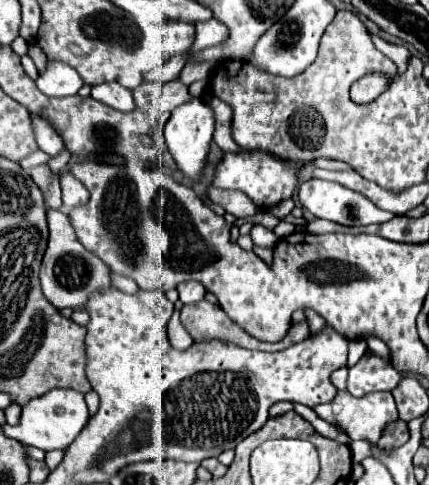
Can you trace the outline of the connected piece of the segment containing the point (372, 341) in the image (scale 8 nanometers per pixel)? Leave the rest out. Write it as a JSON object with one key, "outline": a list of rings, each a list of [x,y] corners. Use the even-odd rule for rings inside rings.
{"outline":[[[366,335],[363,338],[368,346],[368,349],[375,352],[378,356],[390,360],[390,351],[387,345],[374,335]]]}

